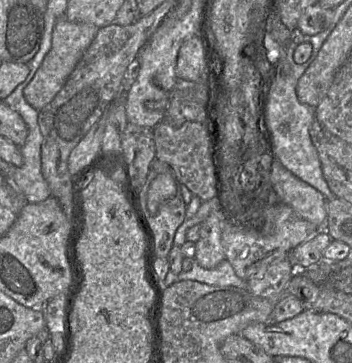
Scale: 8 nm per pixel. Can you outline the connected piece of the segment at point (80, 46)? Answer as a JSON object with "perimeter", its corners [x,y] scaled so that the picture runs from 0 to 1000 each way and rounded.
{"perimeter":[[[170,47],[151,80],[148,124],[88,226],[68,245],[74,278],[114,306],[136,289],[179,242],[199,204],[267,110],[281,77],[264,66],[205,61]]]}

